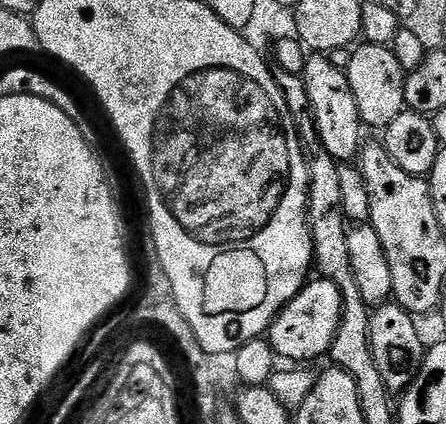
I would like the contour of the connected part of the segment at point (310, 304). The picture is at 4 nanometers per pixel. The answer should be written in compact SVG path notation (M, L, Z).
M320 276L309 281L276 313L269 326L266 341L277 359L289 358L292 364L312 364L315 358L329 353L336 324L340 321L340 295L327 278Z

